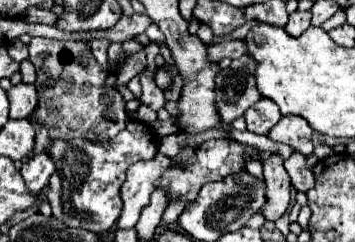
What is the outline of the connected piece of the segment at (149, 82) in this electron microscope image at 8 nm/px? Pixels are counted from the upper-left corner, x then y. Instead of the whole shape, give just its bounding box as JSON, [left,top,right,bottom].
[139,74,165,110]

